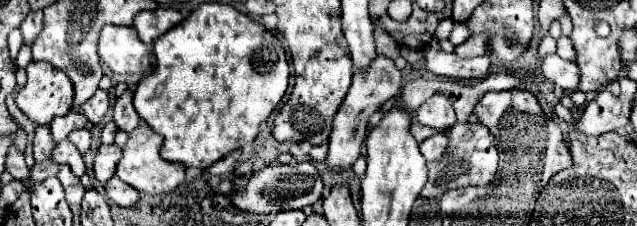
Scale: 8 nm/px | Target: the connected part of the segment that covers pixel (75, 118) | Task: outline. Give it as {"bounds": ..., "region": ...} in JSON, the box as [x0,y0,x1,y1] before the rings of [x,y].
{"bounds":[51,111,87,141],"region":[[[71,111],[63,117],[55,117],[55,121],[51,121],[51,135],[55,141],[63,141],[65,137],[69,137],[71,131],[75,129],[83,129],[87,125],[87,117],[83,117],[83,113]]]}

